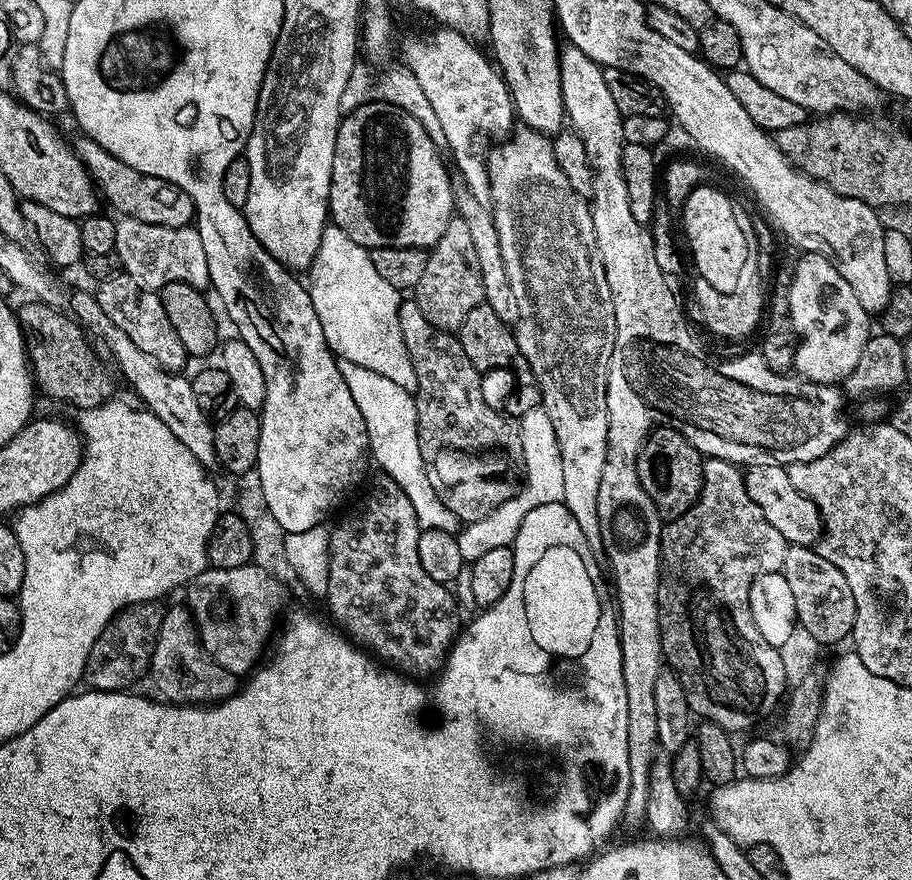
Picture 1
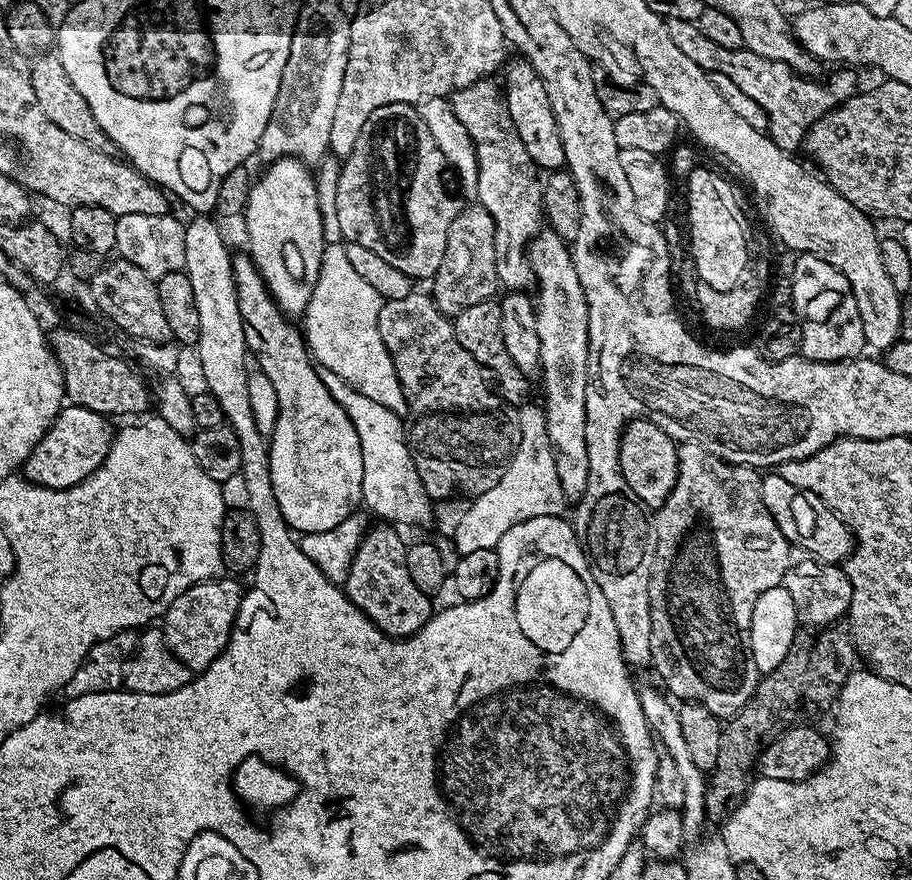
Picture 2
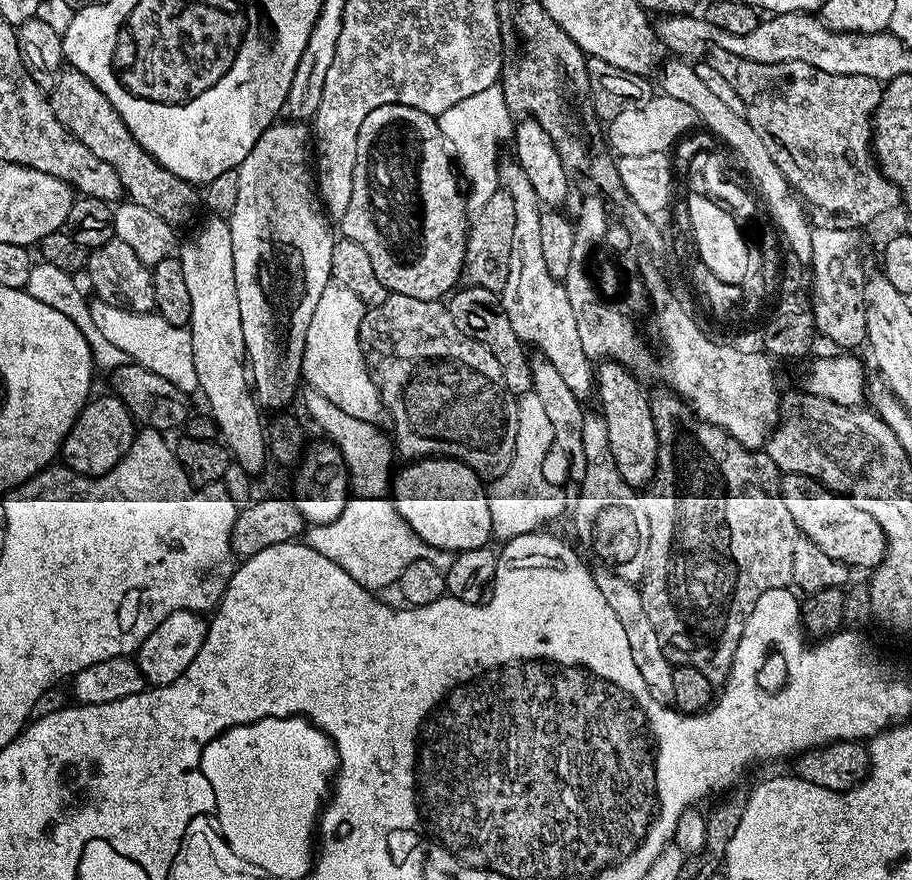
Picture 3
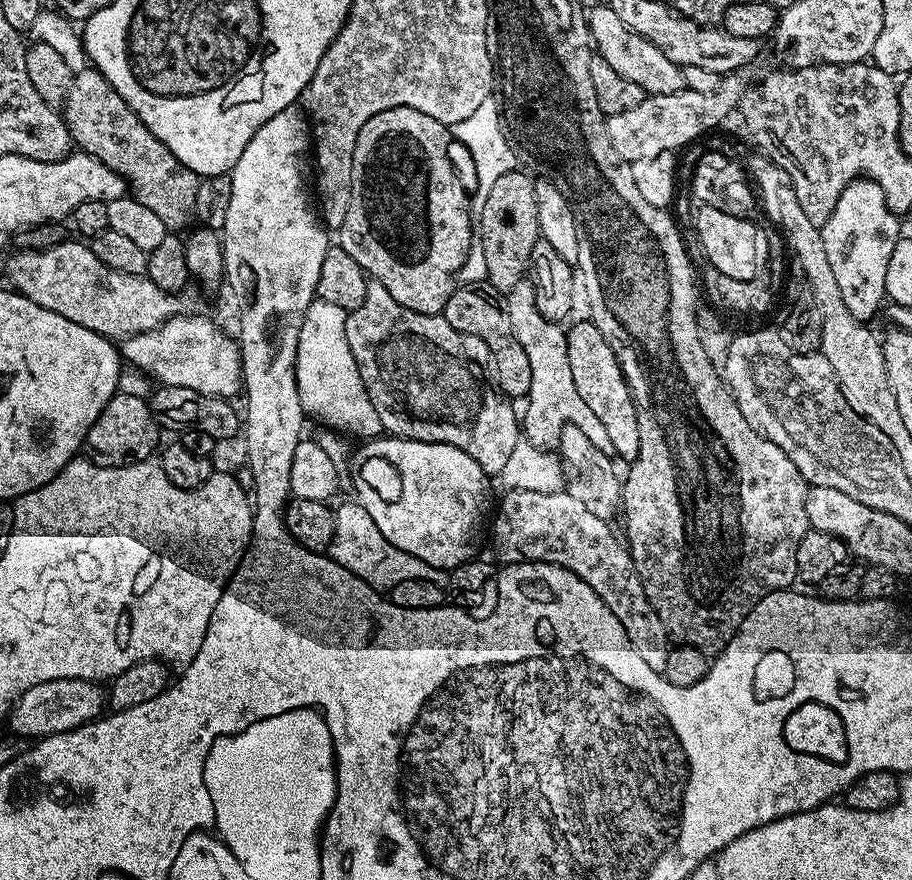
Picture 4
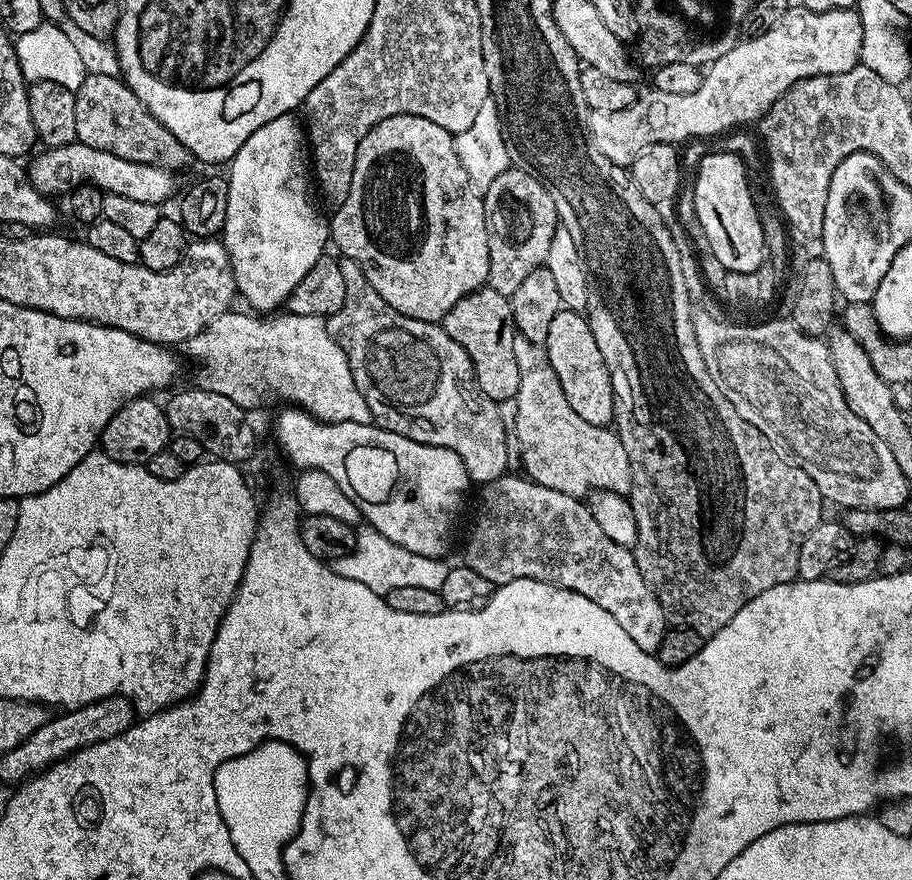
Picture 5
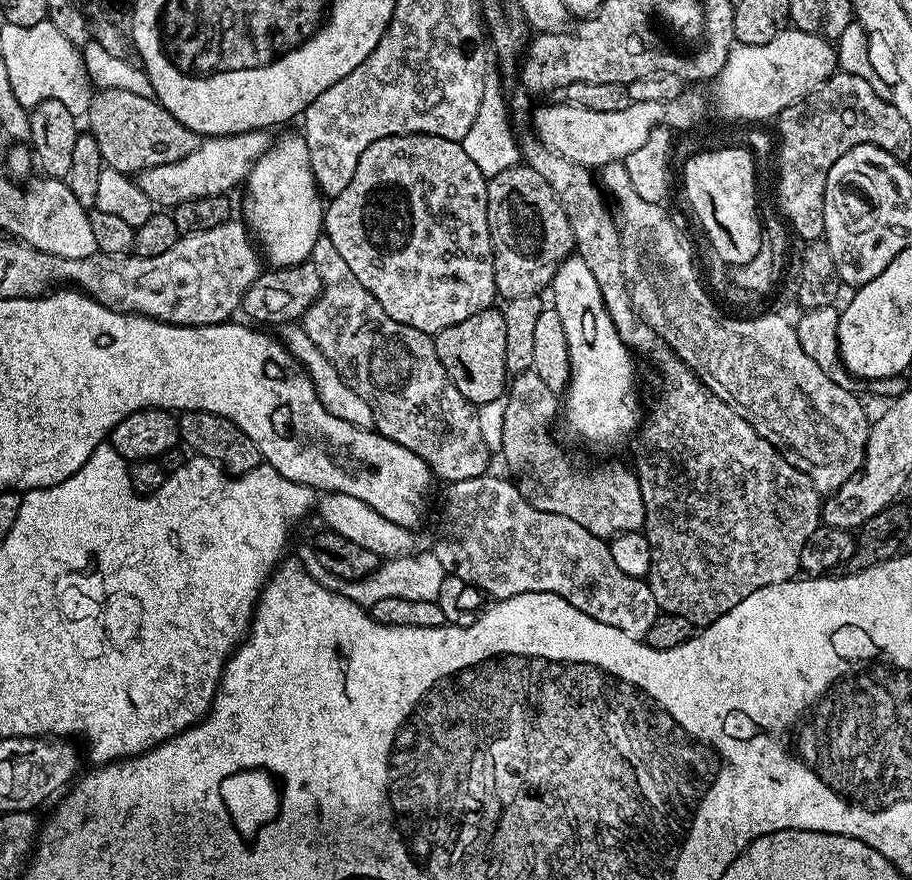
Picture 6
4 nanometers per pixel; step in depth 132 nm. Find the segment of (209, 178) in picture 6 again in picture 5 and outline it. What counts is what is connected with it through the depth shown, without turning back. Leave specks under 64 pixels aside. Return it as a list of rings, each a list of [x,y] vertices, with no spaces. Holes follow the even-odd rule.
[[[79,142],[61,148],[44,148],[41,153],[32,168],[30,164],[30,179],[39,192],[52,198],[56,198],[59,192],[67,194],[80,184],[94,184],[105,194],[122,194],[122,198],[161,206],[167,205],[172,195],[177,195],[176,180],[172,177],[175,175],[167,168],[146,166],[142,162],[126,162],[126,158],[118,158],[118,154],[94,150]]]

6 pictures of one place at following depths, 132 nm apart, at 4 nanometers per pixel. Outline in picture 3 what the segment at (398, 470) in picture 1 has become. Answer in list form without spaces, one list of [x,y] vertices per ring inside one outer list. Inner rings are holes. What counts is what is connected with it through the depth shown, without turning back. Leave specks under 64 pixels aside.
[[[305,387],[302,392],[302,400],[304,396],[304,408],[308,411],[308,416],[325,432],[327,439],[335,444],[337,450],[342,454],[344,465],[348,467],[348,482],[351,491],[357,496],[365,496],[366,498],[374,498],[375,496],[385,495],[389,491],[390,485],[394,479],[394,467],[392,468],[392,456],[394,457],[394,444],[391,439],[388,440],[382,433],[376,429],[377,425],[370,420],[362,418],[354,418],[351,414],[346,414],[346,410],[338,410],[338,406],[334,406],[334,402],[330,402],[326,398],[326,394],[322,394],[318,390]]]

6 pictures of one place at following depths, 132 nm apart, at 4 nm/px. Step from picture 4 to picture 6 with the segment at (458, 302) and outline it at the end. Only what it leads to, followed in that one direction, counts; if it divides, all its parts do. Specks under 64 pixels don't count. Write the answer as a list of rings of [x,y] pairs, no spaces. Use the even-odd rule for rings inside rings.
[[[499,307],[470,314],[466,322],[446,326],[446,330],[435,333],[434,339],[438,362],[442,362],[450,382],[460,391],[462,398],[483,406],[505,395],[510,384],[510,373],[506,370],[506,318]]]

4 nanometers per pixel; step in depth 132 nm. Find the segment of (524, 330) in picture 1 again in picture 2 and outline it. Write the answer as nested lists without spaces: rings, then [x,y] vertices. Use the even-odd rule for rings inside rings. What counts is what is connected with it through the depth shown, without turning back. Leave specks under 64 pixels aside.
[[[541,231],[528,250],[534,277],[537,334],[541,339],[539,379],[544,379],[544,417],[556,459],[558,482],[569,501],[579,501],[590,478],[590,454],[586,446],[588,392],[588,293],[576,269],[574,252],[558,233]]]

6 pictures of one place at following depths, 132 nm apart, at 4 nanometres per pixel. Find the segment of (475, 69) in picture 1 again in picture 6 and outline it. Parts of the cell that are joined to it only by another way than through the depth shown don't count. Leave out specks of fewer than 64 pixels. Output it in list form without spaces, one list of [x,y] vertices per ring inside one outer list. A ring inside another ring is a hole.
[[[531,370],[512,376],[510,380],[510,391],[507,393],[506,401],[508,405],[504,408],[504,421],[500,424],[500,444],[504,447],[504,460],[508,463],[507,475],[514,481],[518,491],[522,494],[522,498],[526,498],[526,502],[530,502],[530,506],[534,506],[538,510],[546,510],[550,514],[562,514],[562,518],[572,518],[574,522],[578,522],[578,526],[584,526],[590,534],[601,538],[613,538],[620,536],[626,532],[639,533],[644,527],[644,503],[642,502],[642,490],[640,482],[636,477],[635,471],[631,467],[623,468],[620,464],[600,464],[597,468],[592,468],[589,472],[579,472],[574,465],[568,461],[568,456],[547,436],[548,427],[552,424],[552,419],[558,416],[558,396],[550,390],[550,386],[546,386],[546,382],[542,382],[542,378],[538,378],[538,374]]]

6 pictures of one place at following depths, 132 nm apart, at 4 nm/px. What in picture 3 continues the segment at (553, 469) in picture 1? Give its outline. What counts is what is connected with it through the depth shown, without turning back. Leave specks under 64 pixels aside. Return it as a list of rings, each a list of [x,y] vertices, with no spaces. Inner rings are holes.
[[[534,391],[519,397],[517,406],[518,438],[506,474],[491,481],[488,488],[490,502],[490,522],[492,535],[500,542],[507,542],[527,532],[543,529],[550,520],[556,520],[564,512],[565,489],[546,482],[542,466],[547,451],[554,442],[554,429],[550,426],[549,416],[542,407],[541,399]]]

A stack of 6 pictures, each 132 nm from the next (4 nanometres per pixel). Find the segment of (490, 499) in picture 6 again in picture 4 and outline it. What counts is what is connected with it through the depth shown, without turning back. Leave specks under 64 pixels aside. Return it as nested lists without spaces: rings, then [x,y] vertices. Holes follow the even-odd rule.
[[[517,488],[505,491],[503,493],[505,496],[500,500],[500,509],[495,509],[494,519],[490,524],[490,532],[492,528],[492,544],[496,547],[496,556],[500,559],[499,563],[501,565],[506,564],[522,564],[525,562],[531,562],[537,560],[538,562],[546,562],[547,564],[559,564],[560,567],[570,570],[575,574],[579,580],[586,582],[586,586],[590,586],[590,590],[594,590],[594,594],[598,594],[598,598],[602,598],[602,602],[606,602],[606,606],[614,614],[614,618],[618,618],[618,622],[624,628],[624,632],[628,635],[628,640],[632,644],[634,650],[638,650],[638,654],[646,661],[646,666],[650,666],[650,670],[663,674],[666,670],[666,654],[670,647],[670,637],[666,629],[664,628],[664,623],[658,618],[658,614],[654,610],[654,606],[646,598],[644,593],[644,587],[640,581],[640,575],[638,570],[634,566],[632,561],[632,553],[628,551],[625,543],[620,539],[616,538],[615,534],[612,533],[612,524],[609,521],[598,518],[597,515],[593,515],[592,511],[587,511],[585,507],[581,505],[575,498],[572,498],[567,492],[551,492],[550,494],[542,494],[538,490],[518,490]]]

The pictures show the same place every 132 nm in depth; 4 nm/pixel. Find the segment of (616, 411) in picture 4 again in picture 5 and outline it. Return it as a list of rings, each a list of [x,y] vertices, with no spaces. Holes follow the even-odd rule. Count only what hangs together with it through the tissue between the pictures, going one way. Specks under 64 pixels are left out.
[[[561,307],[560,312],[554,314],[550,321],[550,330],[546,330],[543,346],[550,358],[550,366],[554,368],[554,374],[562,386],[562,394],[566,394],[566,402],[570,402],[570,410],[574,410],[578,418],[590,422],[590,426],[609,427],[614,420],[616,399],[612,396],[608,367],[602,358],[602,350],[598,350],[598,342],[594,342],[587,315],[572,308]]]

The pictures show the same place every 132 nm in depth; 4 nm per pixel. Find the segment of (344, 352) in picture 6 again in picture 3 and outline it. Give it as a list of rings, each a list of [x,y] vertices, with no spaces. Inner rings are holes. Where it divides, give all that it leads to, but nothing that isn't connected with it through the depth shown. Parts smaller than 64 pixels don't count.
[[[397,292],[391,293],[387,298],[386,302],[382,302],[381,304],[371,305],[365,311],[364,317],[362,318],[362,322],[360,323],[360,349],[362,350],[362,354],[364,355],[364,365],[368,367],[368,373],[370,374],[370,378],[374,382],[374,386],[378,390],[378,394],[380,395],[380,403],[382,405],[383,411],[386,413],[386,416],[389,416],[392,419],[392,424],[396,427],[396,436],[394,435],[394,448],[397,453],[400,452],[404,456],[404,458],[420,458],[425,455],[423,444],[429,444],[430,447],[436,448],[435,455],[440,458],[447,458],[449,460],[459,460],[463,458],[465,461],[471,462],[471,466],[478,466],[478,470],[488,470],[488,472],[483,472],[480,475],[481,480],[485,482],[490,482],[490,474],[492,474],[492,481],[497,480],[499,476],[502,474],[506,474],[506,460],[512,460],[512,456],[510,455],[510,446],[516,446],[516,439],[518,438],[518,428],[517,428],[517,406],[516,401],[517,397],[512,395],[512,391],[506,386],[506,382],[502,378],[502,366],[498,366],[498,358],[494,358],[494,354],[490,354],[490,350],[484,345],[482,342],[478,342],[474,338],[470,338],[466,334],[462,334],[462,330],[458,330],[458,326],[454,326],[454,318],[450,318],[450,314],[448,313],[447,307],[440,300],[423,300],[422,298],[406,298],[406,294],[398,294]]]

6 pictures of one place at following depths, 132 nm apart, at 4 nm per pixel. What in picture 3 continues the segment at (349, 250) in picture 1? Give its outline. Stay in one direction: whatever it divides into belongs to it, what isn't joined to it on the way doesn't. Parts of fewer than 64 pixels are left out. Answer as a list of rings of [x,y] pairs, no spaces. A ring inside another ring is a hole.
[[[328,283],[326,290],[322,290],[322,298],[318,298],[318,306],[314,306],[314,318],[310,318],[310,326],[306,330],[302,376],[307,387],[326,394],[326,398],[334,402],[338,410],[346,410],[346,414],[351,414],[354,418],[376,422],[382,416],[380,395],[370,378],[368,367],[364,365],[364,355],[360,349],[360,323],[365,311],[366,306],[358,298],[358,294],[346,290],[346,286],[341,284]]]

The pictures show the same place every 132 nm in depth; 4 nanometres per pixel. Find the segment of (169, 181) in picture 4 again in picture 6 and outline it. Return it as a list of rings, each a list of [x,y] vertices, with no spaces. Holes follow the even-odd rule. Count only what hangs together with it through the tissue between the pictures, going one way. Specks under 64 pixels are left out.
[[[102,89],[93,95],[86,113],[87,131],[98,142],[107,167],[139,174],[152,166],[166,162],[178,162],[186,154],[198,150],[201,137],[190,126],[182,126],[170,110],[166,110],[154,98],[132,94],[130,90]]]

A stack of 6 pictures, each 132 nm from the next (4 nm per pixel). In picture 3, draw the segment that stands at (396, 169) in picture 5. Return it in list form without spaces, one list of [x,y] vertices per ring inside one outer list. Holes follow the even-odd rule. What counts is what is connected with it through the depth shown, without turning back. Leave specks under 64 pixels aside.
[[[401,104],[378,106],[378,110],[370,110],[370,114],[366,114],[366,118],[362,122],[362,130],[358,130],[358,146],[356,147],[356,161],[354,162],[354,191],[350,194],[350,207],[346,209],[344,216],[339,217],[338,224],[344,231],[341,232],[343,239],[358,242],[358,246],[362,246],[362,250],[366,250],[370,262],[374,262],[374,274],[378,274],[382,286],[386,286],[389,293],[406,294],[406,298],[440,300],[447,297],[461,283],[470,213],[465,208],[465,197],[462,195],[462,190],[460,194],[460,188],[456,185],[456,178],[458,182],[457,173],[454,171],[454,160],[446,147],[443,134],[439,132],[437,117]]]

